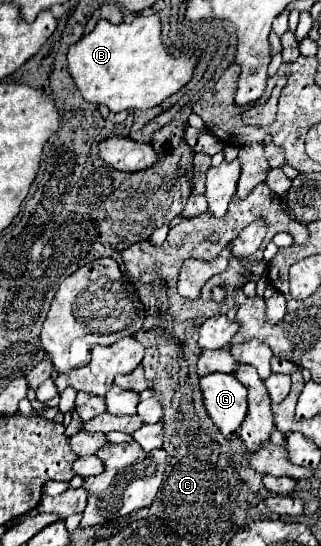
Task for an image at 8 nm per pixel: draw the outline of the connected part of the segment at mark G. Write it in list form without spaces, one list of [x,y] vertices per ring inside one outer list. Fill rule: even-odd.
[[[209,373],[199,379],[203,405],[215,427],[227,437],[237,431],[247,415],[247,389],[233,377]]]

